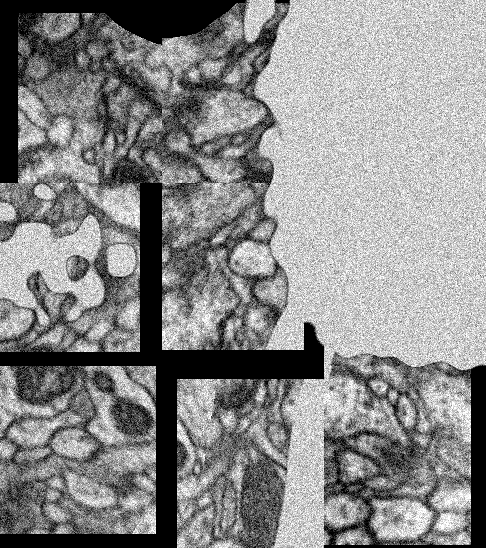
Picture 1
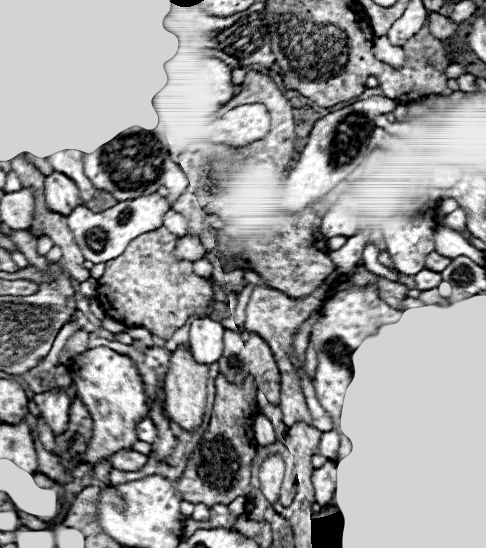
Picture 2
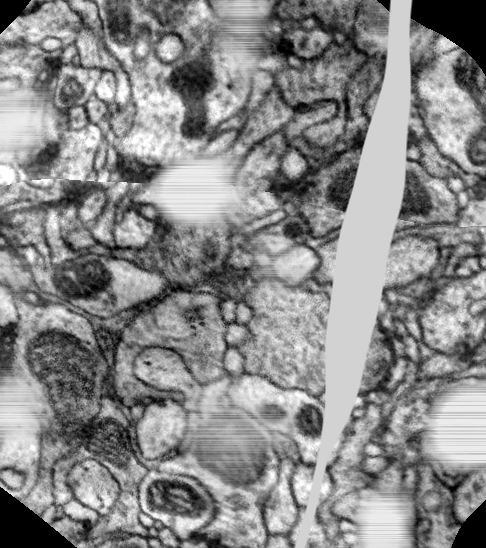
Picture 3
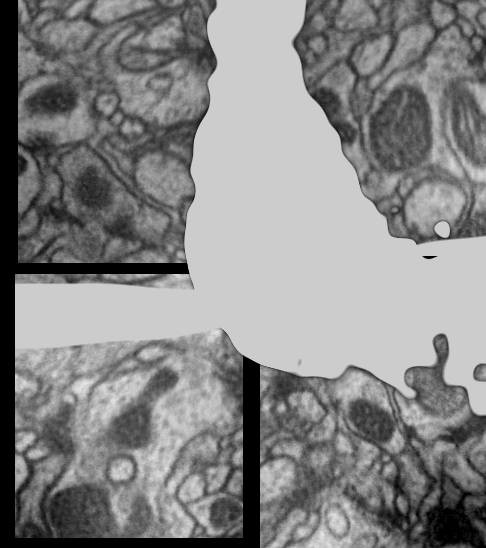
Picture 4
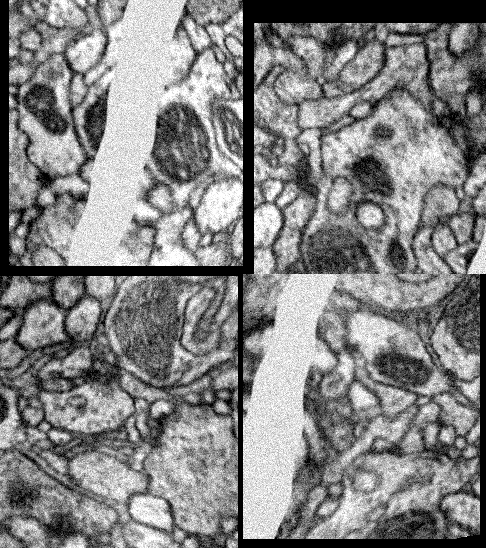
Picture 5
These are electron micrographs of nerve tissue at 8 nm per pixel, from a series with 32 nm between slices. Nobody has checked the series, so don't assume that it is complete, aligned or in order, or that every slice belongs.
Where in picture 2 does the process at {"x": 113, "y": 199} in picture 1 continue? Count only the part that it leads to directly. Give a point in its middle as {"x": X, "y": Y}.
{"x": 333, "y": 149}

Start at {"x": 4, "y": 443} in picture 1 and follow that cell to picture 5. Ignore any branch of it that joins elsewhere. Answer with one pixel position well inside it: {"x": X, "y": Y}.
{"x": 198, "y": 37}

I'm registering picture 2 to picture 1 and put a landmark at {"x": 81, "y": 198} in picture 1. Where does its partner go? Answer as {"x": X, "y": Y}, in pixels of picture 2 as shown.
{"x": 312, "y": 127}

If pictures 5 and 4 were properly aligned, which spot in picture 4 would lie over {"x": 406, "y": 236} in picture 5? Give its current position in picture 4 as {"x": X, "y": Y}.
{"x": 152, "y": 488}

